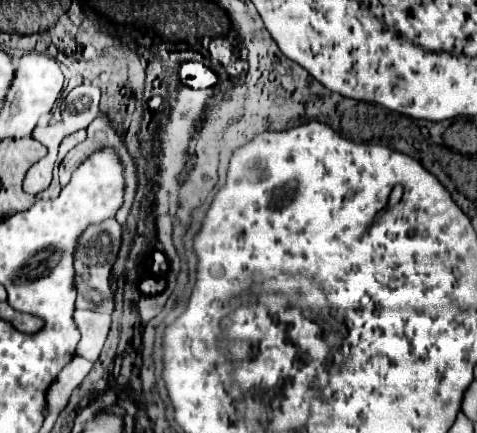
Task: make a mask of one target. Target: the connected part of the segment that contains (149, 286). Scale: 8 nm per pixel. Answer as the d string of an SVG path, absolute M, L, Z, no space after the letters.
M147 276L139 282L139 292L145 294L145 296L153 296L153 294L159 294L165 290L165 278L163 276Z

